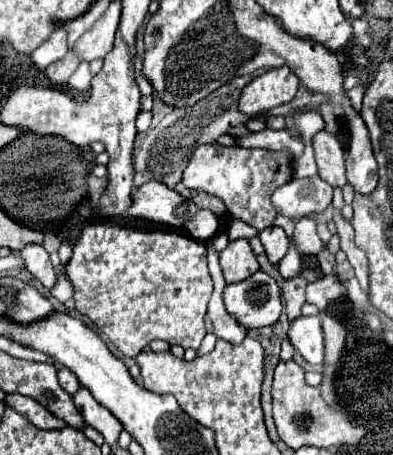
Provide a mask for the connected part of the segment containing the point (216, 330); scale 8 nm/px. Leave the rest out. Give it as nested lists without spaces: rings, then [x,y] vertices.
[[[209,246],[209,270],[213,272],[213,282],[215,282],[215,290],[213,290],[213,296],[209,300],[209,310],[205,314],[205,328],[207,332],[215,334],[217,338],[225,338],[227,342],[233,342],[233,344],[241,344],[241,340],[247,336],[247,330],[237,326],[237,322],[233,320],[233,316],[229,316],[229,312],[225,310],[225,304],[223,304],[223,288],[225,288],[225,280],[223,280],[223,274],[221,274],[221,268],[219,268],[219,262],[217,262],[217,252]]]

